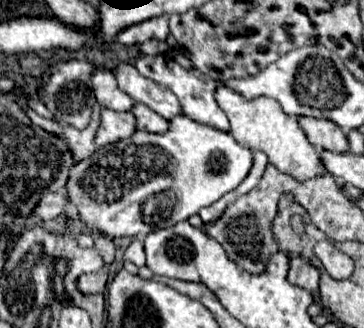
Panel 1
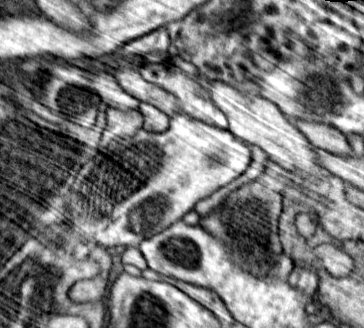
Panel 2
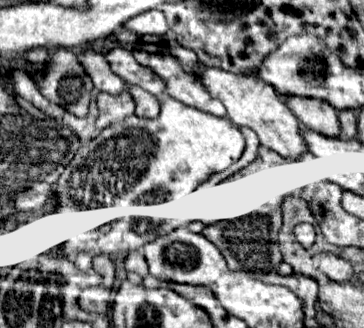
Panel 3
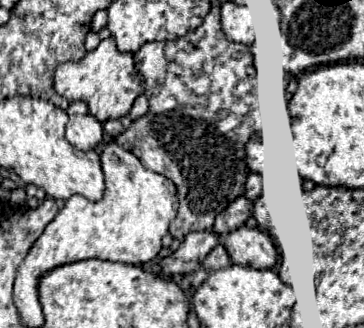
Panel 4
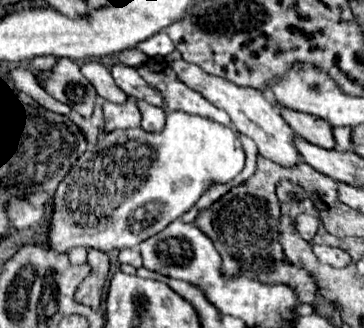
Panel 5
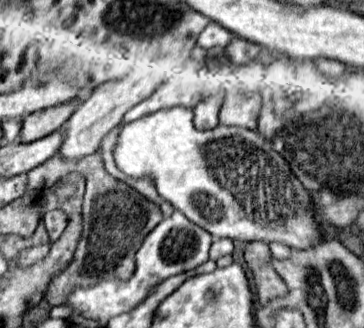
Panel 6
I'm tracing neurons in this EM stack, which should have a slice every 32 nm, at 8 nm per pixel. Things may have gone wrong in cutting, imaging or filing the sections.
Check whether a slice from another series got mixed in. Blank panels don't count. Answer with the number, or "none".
4

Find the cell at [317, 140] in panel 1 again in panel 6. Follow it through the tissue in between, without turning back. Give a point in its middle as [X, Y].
[42, 122]

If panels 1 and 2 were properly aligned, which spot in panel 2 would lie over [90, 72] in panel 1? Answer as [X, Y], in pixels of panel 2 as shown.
[92, 78]

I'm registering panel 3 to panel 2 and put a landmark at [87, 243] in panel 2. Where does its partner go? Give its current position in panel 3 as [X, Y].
[89, 250]

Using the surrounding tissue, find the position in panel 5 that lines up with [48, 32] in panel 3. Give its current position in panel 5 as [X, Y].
[54, 43]

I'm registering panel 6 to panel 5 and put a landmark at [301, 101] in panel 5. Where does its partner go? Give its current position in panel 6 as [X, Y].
[52, 98]

